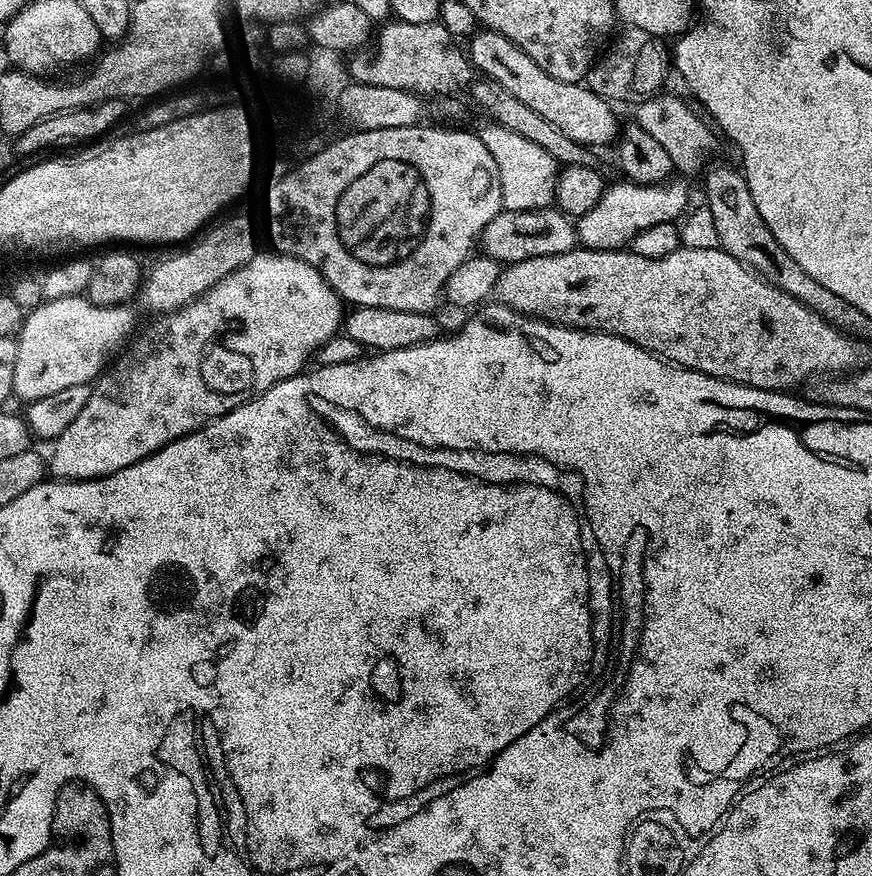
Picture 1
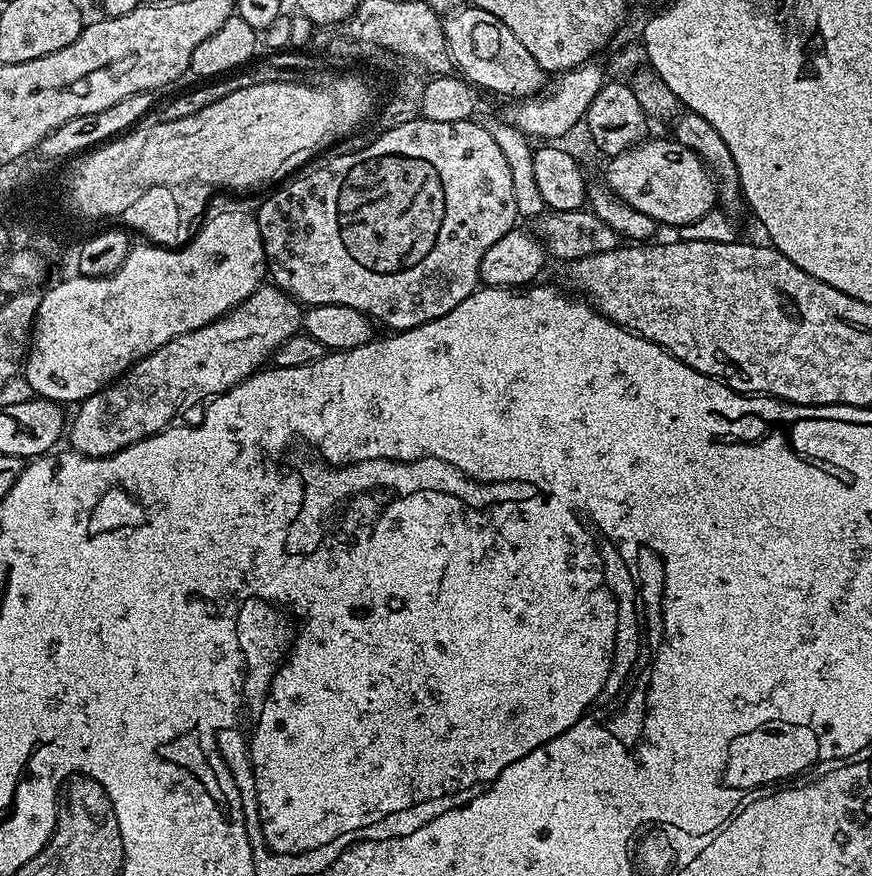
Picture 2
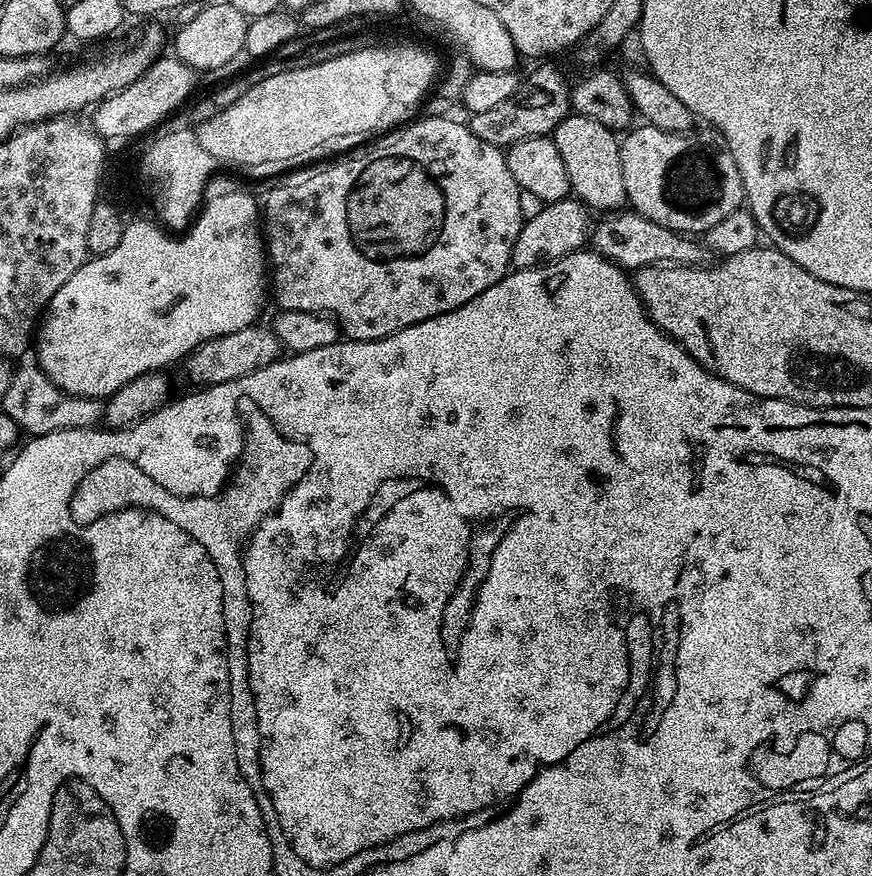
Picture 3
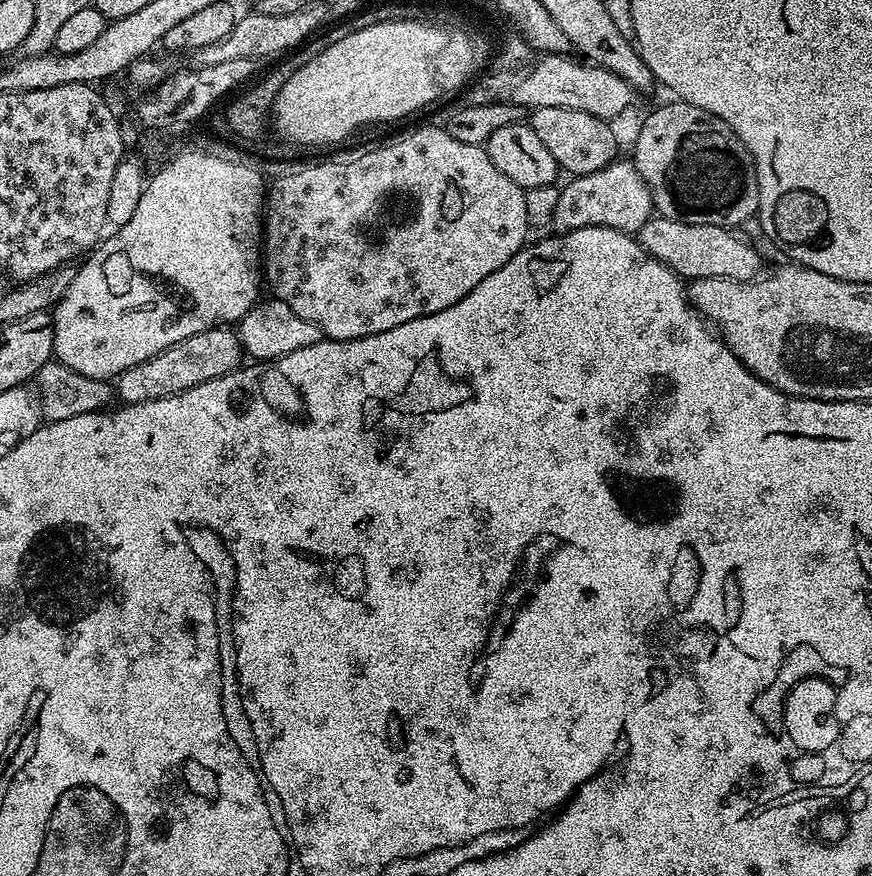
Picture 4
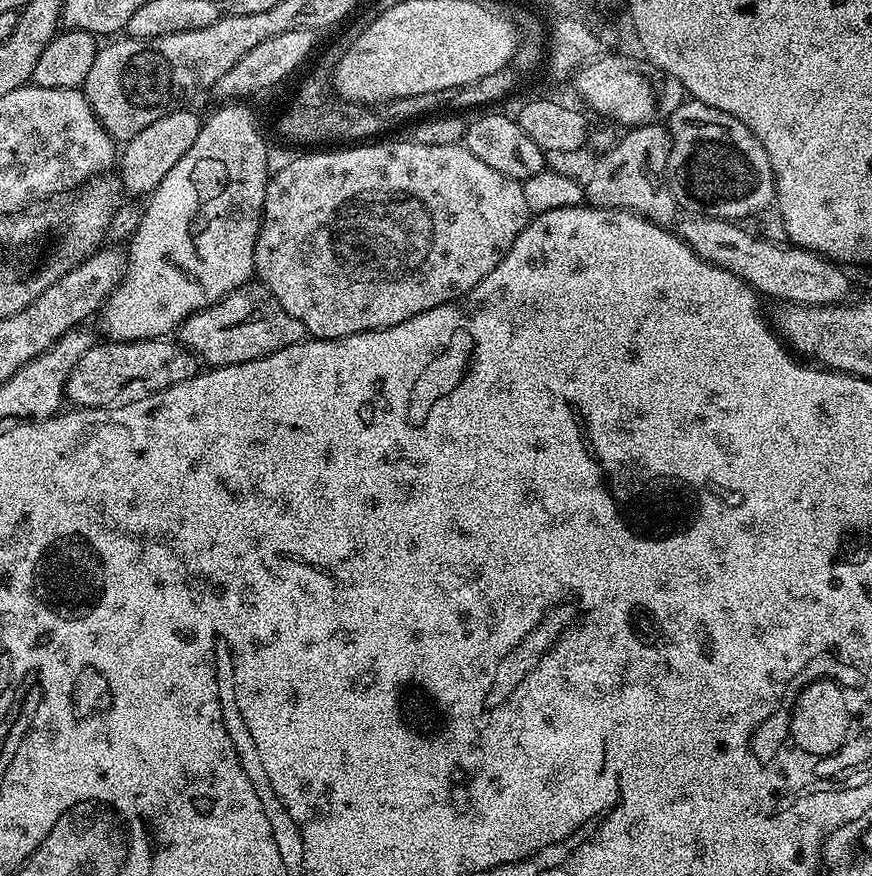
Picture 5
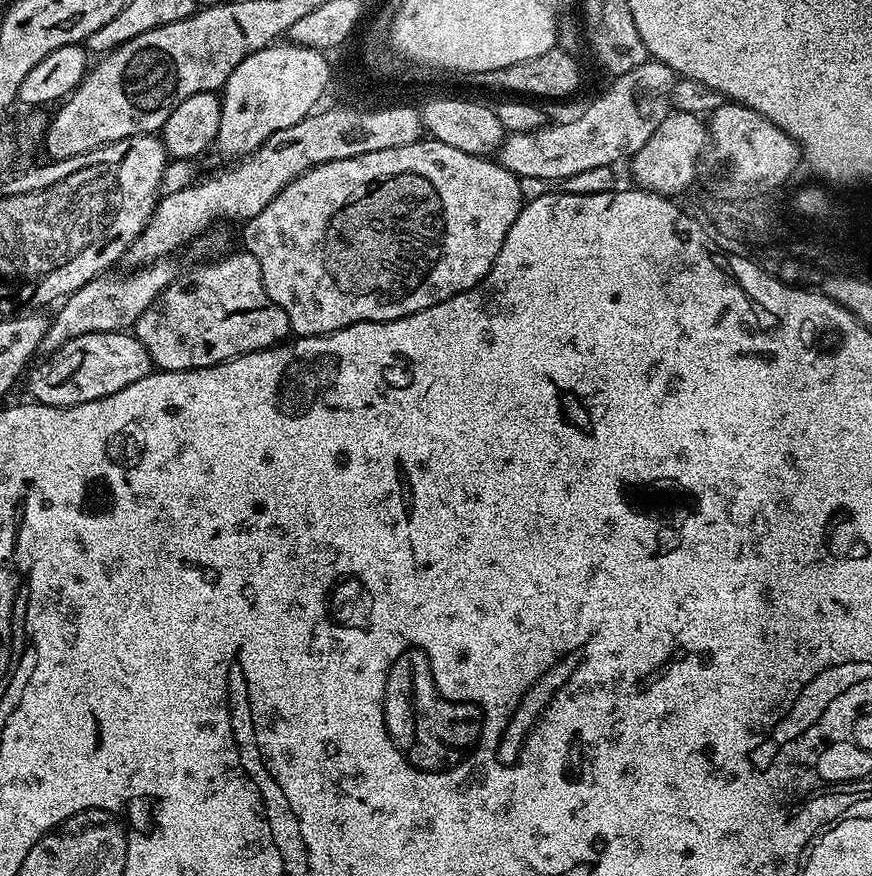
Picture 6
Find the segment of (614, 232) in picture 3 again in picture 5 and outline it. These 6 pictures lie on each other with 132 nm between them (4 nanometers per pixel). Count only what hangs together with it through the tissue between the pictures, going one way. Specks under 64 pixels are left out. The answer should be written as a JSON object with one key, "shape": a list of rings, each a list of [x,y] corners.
{"shape":[[[689,215],[688,220],[679,221],[680,239],[694,250],[708,264],[722,270],[730,270],[742,278],[750,287],[755,288],[761,297],[773,296],[784,304],[839,304],[849,299],[848,291],[852,284],[841,265],[827,260],[817,252],[797,248],[791,242],[775,244],[772,240],[763,240],[752,232],[747,232],[740,222],[719,220],[713,216]]]}

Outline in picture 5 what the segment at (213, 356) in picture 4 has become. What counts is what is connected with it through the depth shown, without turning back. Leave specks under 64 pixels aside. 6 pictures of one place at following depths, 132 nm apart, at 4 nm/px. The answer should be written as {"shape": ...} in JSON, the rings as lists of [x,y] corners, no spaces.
{"shape":[[[172,338],[103,343],[93,343],[92,348],[86,350],[86,354],[82,354],[82,358],[78,358],[74,370],[70,370],[66,396],[69,401],[73,400],[73,405],[81,408],[130,406],[130,402],[138,402],[141,396],[148,396],[152,392],[161,392],[170,386],[178,386],[178,382],[186,382],[198,371],[197,357],[193,356],[183,344]]]}

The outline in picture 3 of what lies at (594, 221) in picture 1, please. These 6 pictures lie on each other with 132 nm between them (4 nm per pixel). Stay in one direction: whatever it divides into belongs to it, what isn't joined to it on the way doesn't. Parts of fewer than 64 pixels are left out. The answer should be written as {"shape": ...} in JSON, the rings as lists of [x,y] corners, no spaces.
{"shape":[[[700,126],[691,132],[667,132],[639,127],[633,127],[627,133],[629,136],[620,140],[622,178],[626,182],[628,204],[634,211],[650,218],[650,222],[658,222],[658,226],[666,226],[675,232],[703,234],[722,218],[728,218],[728,215],[742,208],[746,197],[742,174],[738,174],[738,162],[734,162],[734,154],[730,154],[722,134],[715,128]]]}

